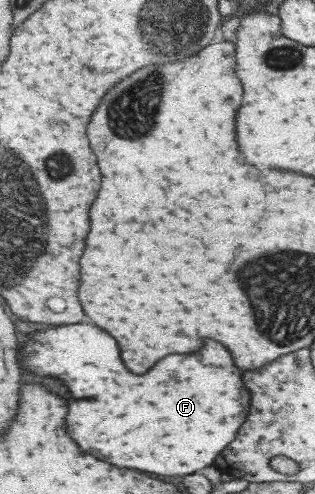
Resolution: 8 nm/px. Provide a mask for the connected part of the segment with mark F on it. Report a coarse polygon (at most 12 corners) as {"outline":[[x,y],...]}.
{"outline":[[94,324],[34,334],[30,376],[130,402],[94,456],[162,476],[212,466],[250,414],[220,342],[130,372]]}

